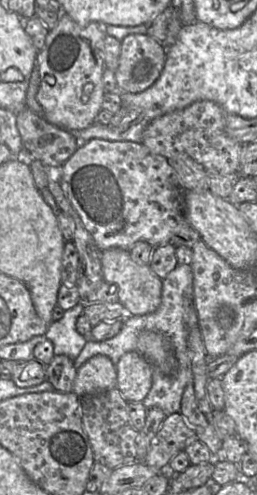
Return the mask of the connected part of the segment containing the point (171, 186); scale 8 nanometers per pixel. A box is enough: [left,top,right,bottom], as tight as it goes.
[58,138,187,251]

